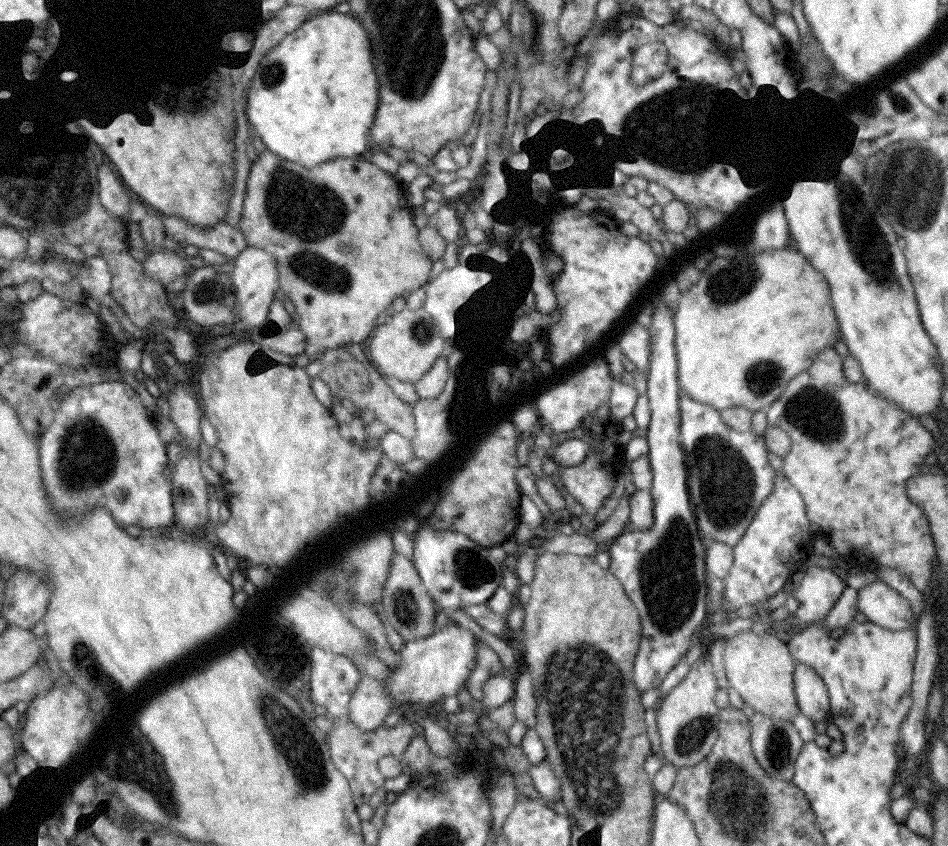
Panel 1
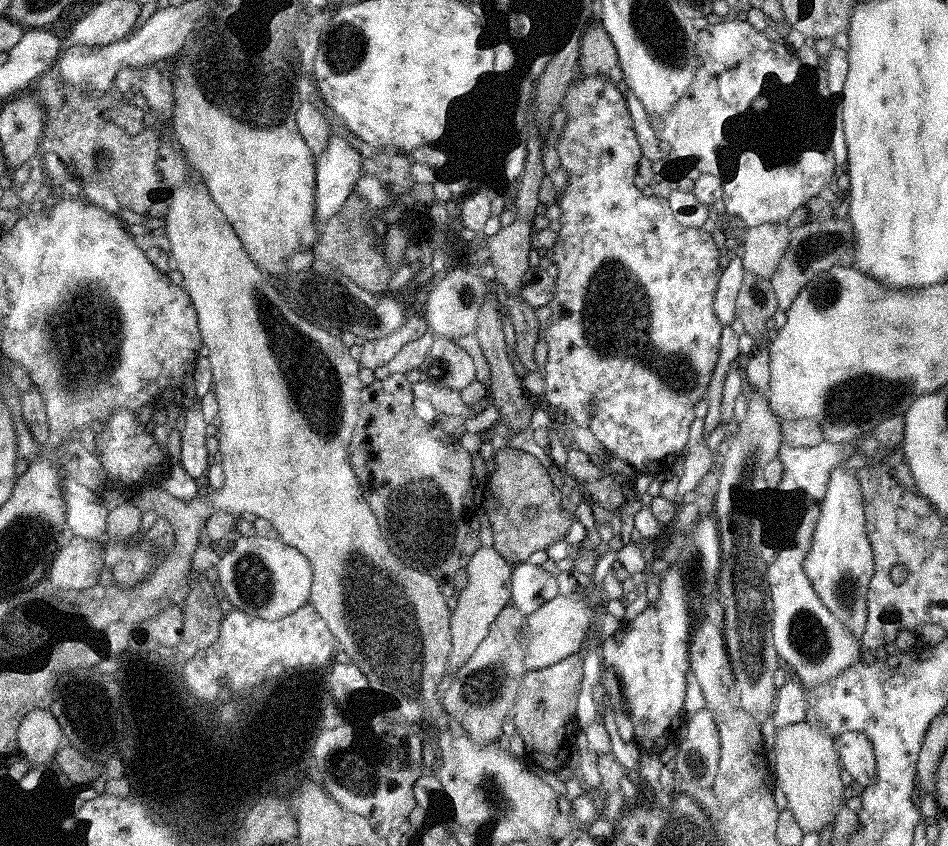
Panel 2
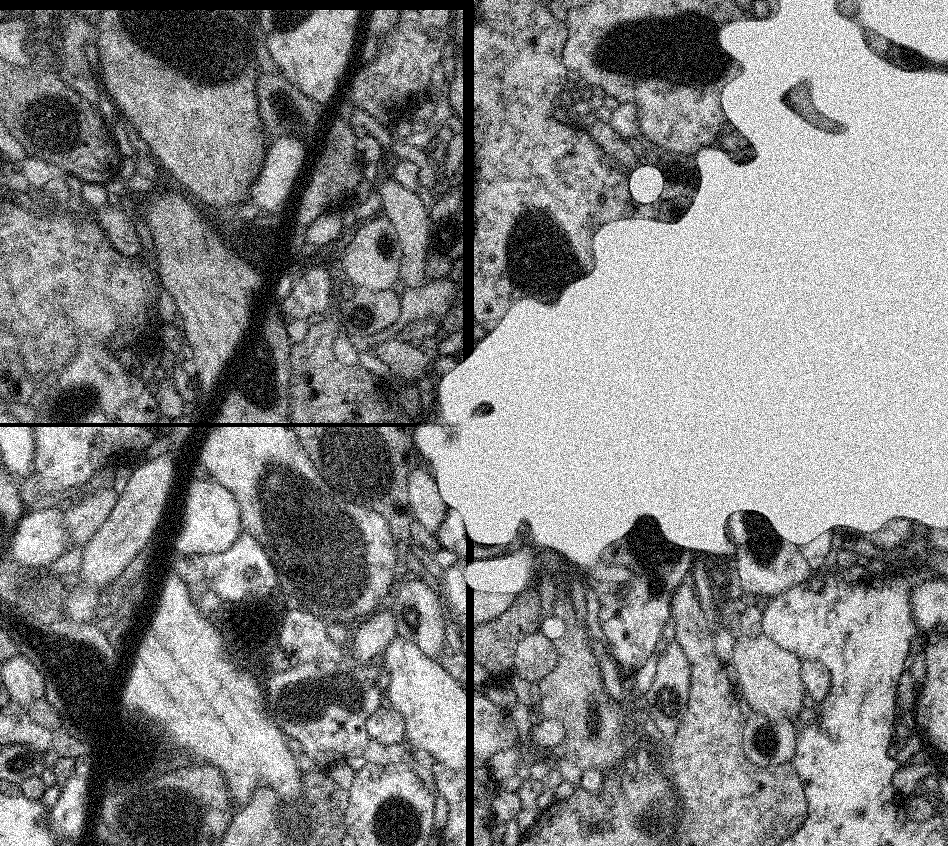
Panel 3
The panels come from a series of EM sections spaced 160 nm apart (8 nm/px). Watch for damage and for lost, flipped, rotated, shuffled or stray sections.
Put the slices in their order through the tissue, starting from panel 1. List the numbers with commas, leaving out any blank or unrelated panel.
1, 3, 2

